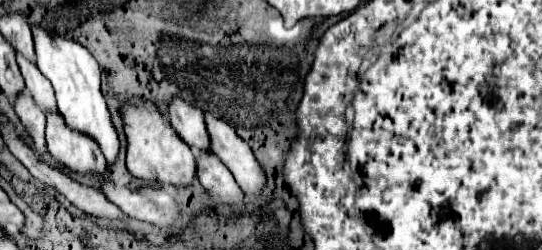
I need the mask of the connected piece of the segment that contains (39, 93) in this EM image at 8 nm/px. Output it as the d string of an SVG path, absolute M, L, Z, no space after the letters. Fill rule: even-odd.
M17 55L17 65L21 69L21 75L25 79L25 87L27 91L33 95L35 103L43 109L43 111L53 111L55 107L55 95L53 95L53 87L49 83L49 79L43 77L43 73L37 69L37 65L29 59L25 59L23 55Z

